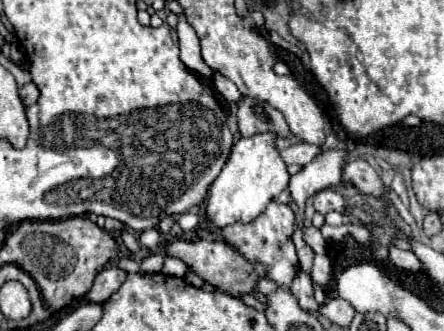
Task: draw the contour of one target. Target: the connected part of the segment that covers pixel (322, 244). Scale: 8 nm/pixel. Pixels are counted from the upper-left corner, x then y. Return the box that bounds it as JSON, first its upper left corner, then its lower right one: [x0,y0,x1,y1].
[304,226,327,254]

